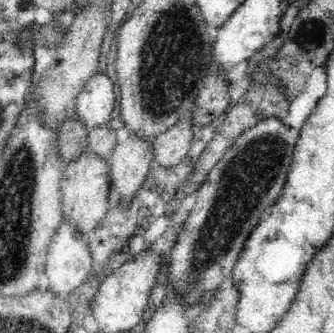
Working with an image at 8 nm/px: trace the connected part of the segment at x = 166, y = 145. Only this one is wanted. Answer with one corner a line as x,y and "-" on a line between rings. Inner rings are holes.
186,113
168,131
157,135
153,142
154,161
162,166
178,164
189,152
196,127
191,123
191,114

